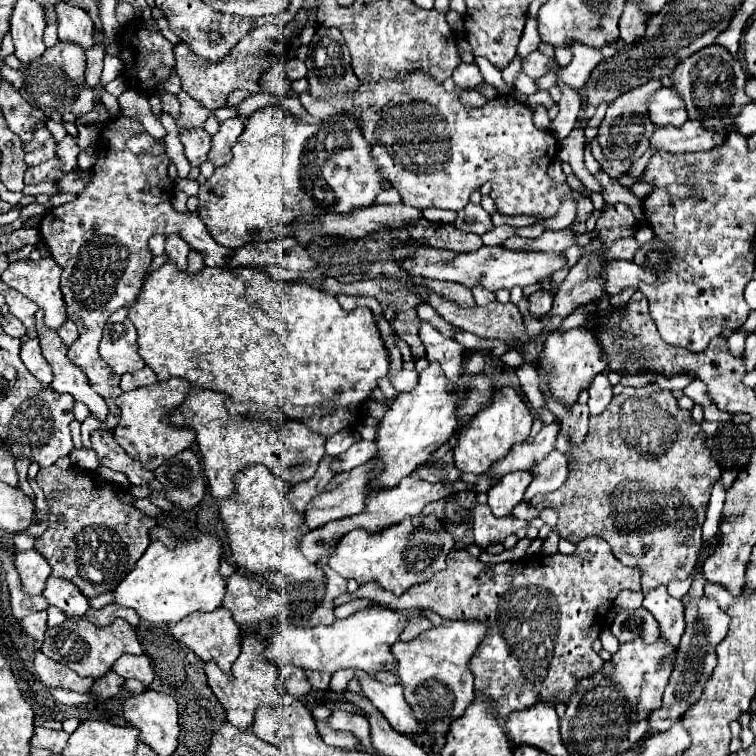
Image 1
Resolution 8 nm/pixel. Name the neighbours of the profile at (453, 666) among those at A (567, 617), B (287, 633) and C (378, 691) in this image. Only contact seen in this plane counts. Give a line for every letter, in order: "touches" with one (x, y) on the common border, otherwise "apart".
A: touches (477, 647)
B: touches (392, 652)
C: touches (410, 708)

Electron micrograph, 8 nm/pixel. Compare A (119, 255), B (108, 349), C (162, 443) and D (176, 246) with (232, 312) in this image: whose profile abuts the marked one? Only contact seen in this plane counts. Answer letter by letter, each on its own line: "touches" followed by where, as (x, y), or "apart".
A: touches (138, 292)
B: touches (136, 337)
C: touches (179, 376)
D: touches (176, 265)

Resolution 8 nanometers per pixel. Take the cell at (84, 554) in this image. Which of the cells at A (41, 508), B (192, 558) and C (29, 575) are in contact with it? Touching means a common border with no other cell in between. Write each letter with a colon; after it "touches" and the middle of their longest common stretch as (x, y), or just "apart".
A: touches (45, 497)
B: touches (133, 567)
C: touches (45, 559)

